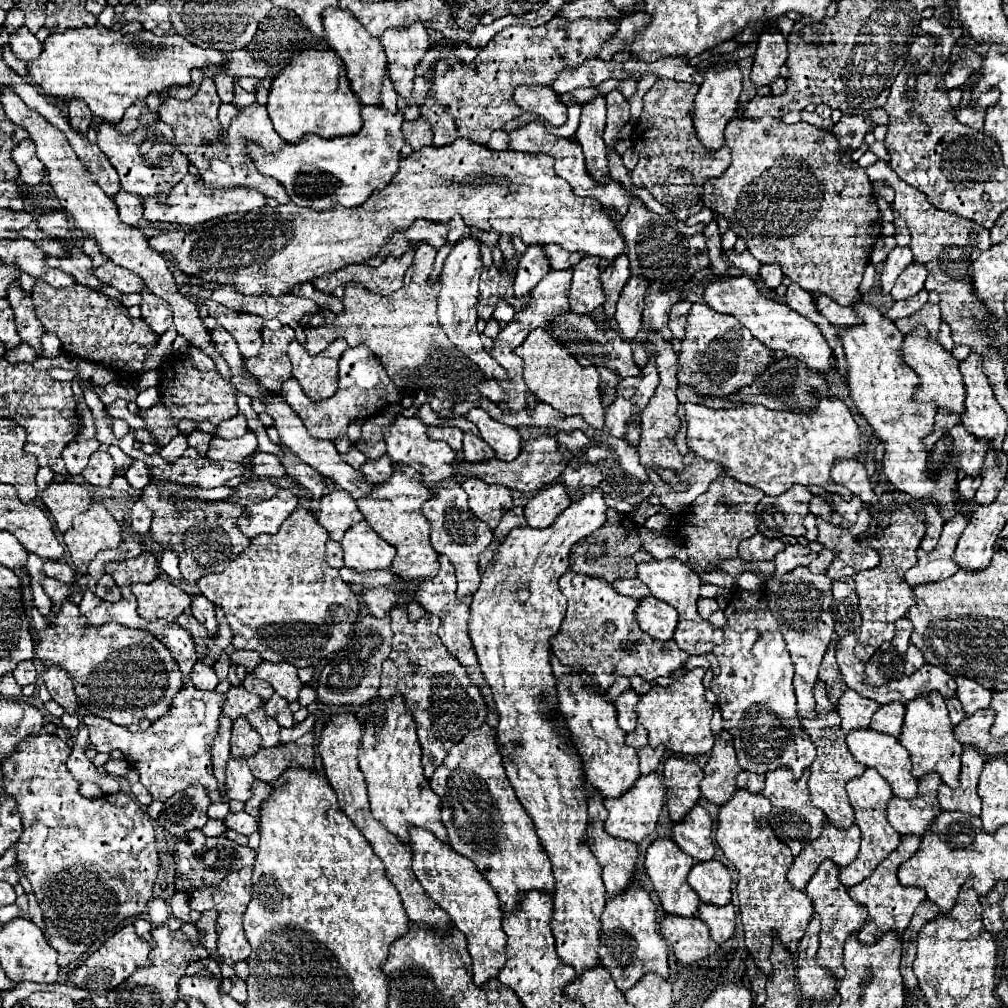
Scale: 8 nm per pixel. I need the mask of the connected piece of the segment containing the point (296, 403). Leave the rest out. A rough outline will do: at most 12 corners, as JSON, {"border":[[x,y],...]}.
{"border":[[367,347],[339,359],[339,387],[315,403],[295,379],[281,397],[315,439],[347,453],[349,423],[403,395]]}

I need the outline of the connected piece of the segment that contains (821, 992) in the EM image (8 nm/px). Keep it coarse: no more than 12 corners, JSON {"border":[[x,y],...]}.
{"border":[[815,913],[797,955],[799,989],[829,999],[835,977],[817,963],[821,919]]}

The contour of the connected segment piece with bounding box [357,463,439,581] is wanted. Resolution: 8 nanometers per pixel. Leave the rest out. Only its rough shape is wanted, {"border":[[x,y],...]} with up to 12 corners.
{"border":[[413,467],[357,499],[371,529],[397,549],[391,569],[431,579],[439,555],[421,505],[431,497]]}

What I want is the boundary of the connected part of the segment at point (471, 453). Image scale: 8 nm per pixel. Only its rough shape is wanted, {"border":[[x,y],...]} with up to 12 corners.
{"border":[[465,435],[463,459],[469,463],[495,457],[477,435]]}

